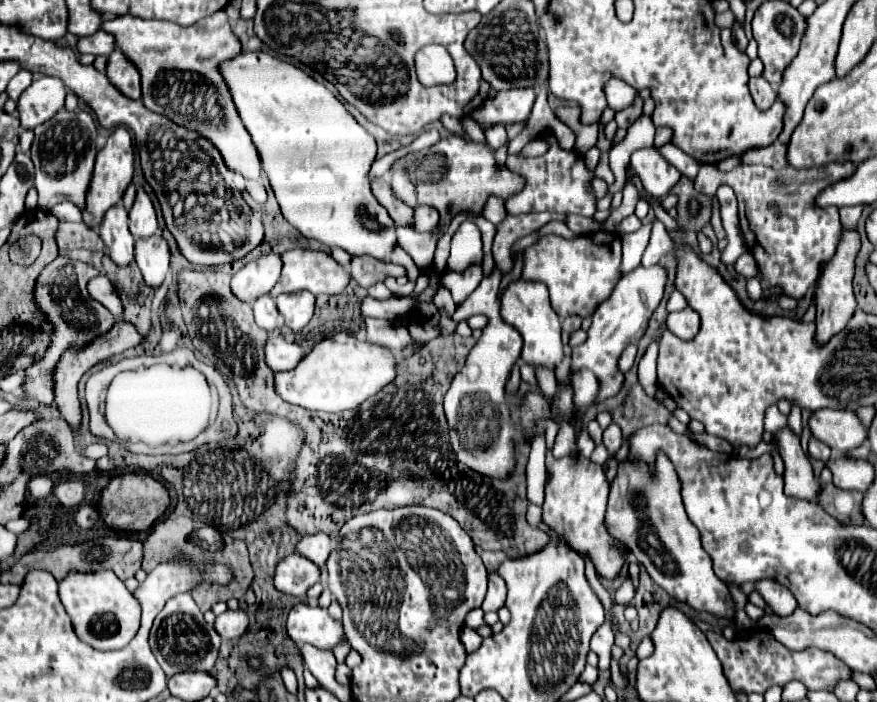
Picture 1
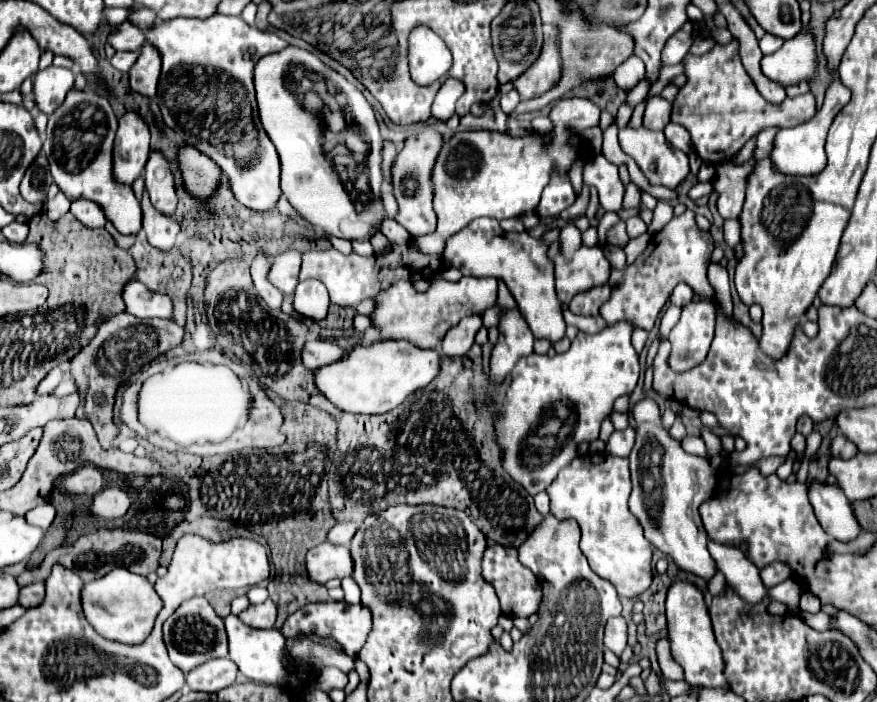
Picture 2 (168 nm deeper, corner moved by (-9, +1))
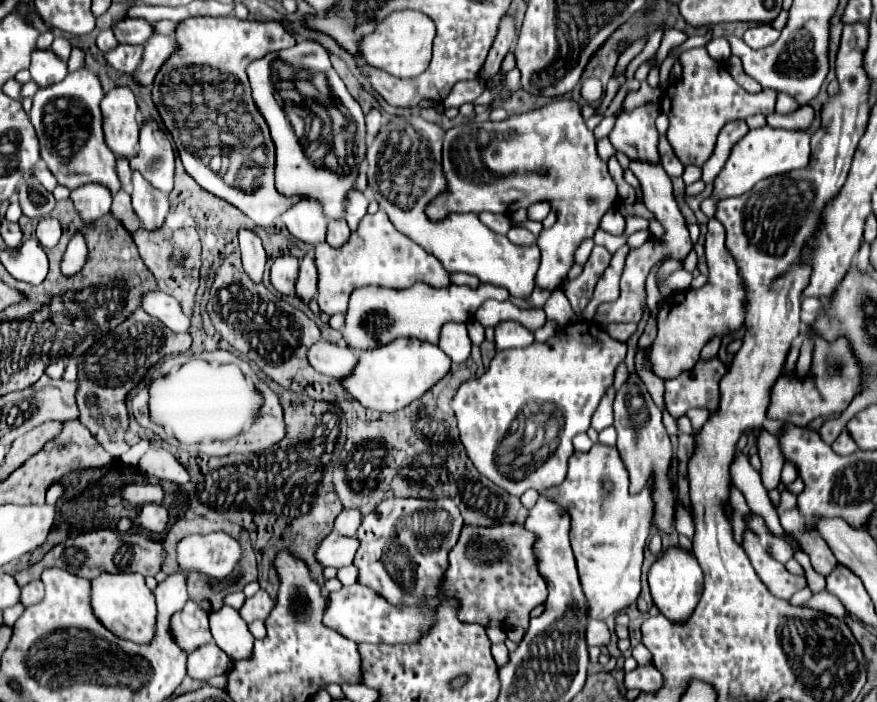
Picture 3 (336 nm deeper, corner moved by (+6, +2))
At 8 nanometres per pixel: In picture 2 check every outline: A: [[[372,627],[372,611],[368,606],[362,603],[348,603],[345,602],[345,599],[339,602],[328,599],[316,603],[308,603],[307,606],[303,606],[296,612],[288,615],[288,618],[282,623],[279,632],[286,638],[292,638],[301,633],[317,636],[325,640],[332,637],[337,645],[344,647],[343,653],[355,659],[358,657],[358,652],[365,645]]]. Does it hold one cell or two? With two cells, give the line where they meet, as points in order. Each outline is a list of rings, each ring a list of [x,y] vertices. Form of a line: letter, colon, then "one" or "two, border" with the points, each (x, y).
A: one

